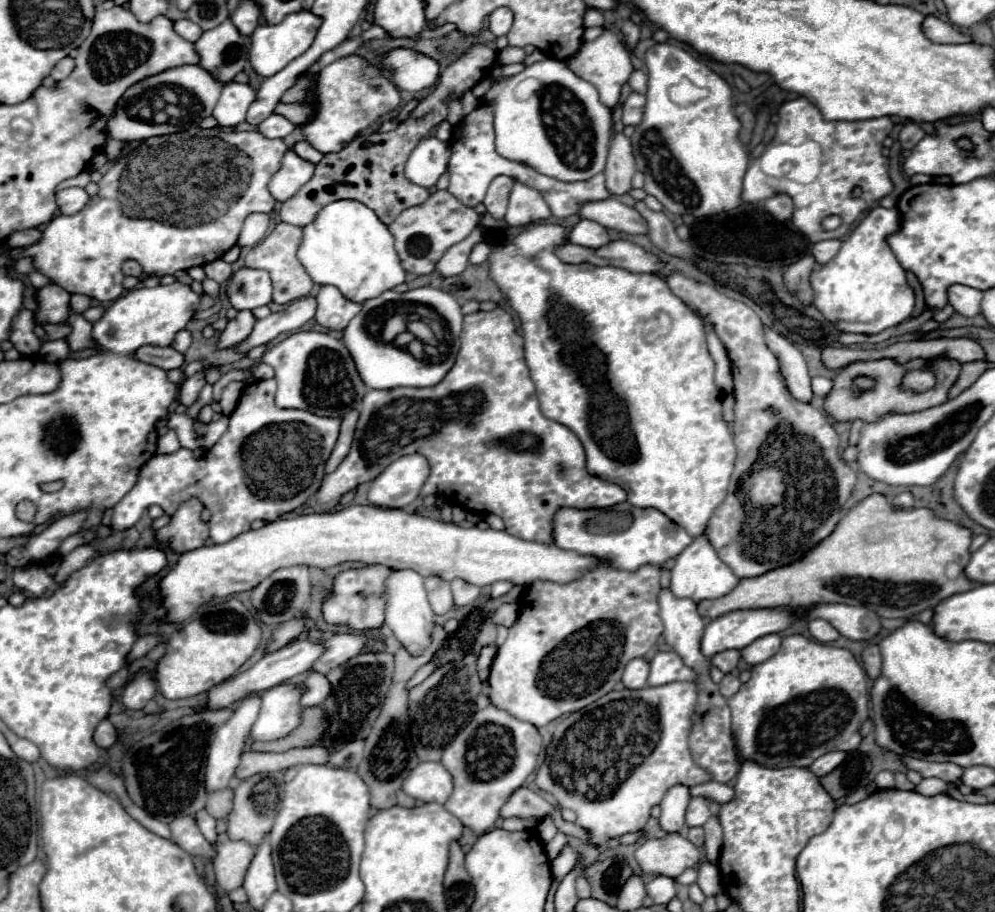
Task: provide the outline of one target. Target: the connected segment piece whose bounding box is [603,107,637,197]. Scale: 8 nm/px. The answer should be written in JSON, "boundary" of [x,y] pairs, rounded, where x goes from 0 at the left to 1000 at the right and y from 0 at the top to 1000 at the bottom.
{"boundary":[[[618,117],[616,122],[616,141],[620,148],[614,152],[612,159],[612,172],[610,172],[610,183],[608,183],[608,201],[610,209],[614,216],[624,216],[634,209],[634,196],[640,188],[634,157],[632,152],[624,146],[626,135],[624,135],[624,117]]]}

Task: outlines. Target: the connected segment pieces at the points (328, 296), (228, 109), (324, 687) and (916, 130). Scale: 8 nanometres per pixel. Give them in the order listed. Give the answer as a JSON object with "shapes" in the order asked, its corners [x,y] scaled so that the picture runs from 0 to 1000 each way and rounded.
{"shapes":[[[[327,313],[319,321],[319,343],[317,352],[333,363],[343,363],[349,359],[349,354],[363,341],[361,332],[355,332],[347,328],[339,315]]],[[[228,91],[214,120],[214,128],[222,139],[236,139],[246,133],[246,124],[256,109],[256,100],[250,93]]],[[[311,738],[303,753],[307,753],[307,762],[303,762],[303,773],[305,775],[315,775],[315,773],[321,773],[333,758],[333,751],[329,747],[327,740],[321,740],[321,738]]],[[[912,135],[912,137],[908,137],[908,141],[904,146],[904,157],[908,163],[918,163],[928,150],[930,150],[930,144],[922,135]]]]}

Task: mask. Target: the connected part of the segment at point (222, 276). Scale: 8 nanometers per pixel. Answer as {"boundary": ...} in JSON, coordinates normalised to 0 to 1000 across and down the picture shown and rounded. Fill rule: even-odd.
{"boundary":[[[218,284],[218,286],[214,286],[214,288],[208,288],[208,291],[204,293],[204,297],[208,299],[208,304],[216,306],[218,310],[228,308],[228,306],[232,304],[232,299],[234,299],[232,291],[230,291],[230,288],[226,288],[224,284]]]}

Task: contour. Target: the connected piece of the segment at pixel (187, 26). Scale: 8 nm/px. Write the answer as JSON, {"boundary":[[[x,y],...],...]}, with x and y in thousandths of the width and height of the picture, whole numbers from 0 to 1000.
{"boundary":[[[180,21],[180,23],[174,23],[174,32],[178,34],[178,38],[182,38],[186,45],[198,45],[200,38],[204,36],[202,30],[198,30],[194,23],[190,21]]]}

